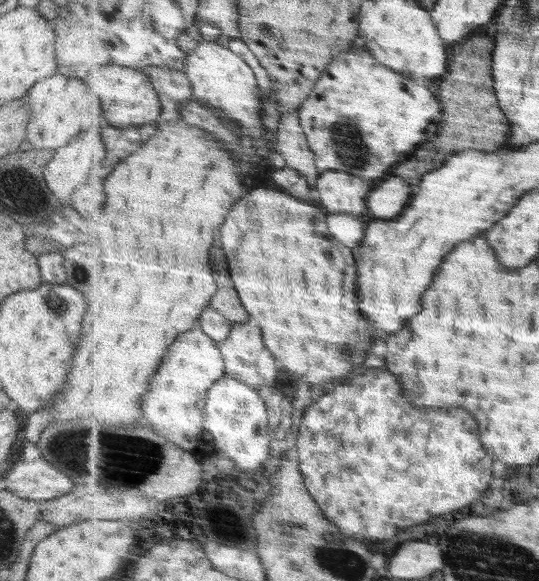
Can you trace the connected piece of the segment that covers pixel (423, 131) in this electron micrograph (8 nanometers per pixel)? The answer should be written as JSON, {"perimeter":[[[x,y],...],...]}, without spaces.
{"perimeter":[[[354,47],[347,52],[347,56],[343,54],[334,60],[333,66],[326,70],[300,111],[309,146],[317,155],[319,170],[322,173],[348,172],[365,180],[385,176],[397,164],[407,160],[407,156],[415,152],[421,142],[435,140],[439,136],[443,116],[443,106],[429,88],[379,62],[371,51],[363,47]]]}

